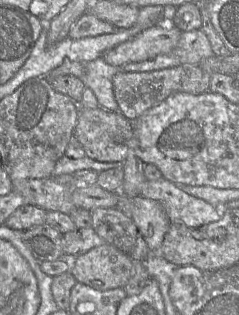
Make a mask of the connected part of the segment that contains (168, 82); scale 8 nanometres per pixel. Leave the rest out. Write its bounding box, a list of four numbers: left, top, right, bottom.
[112,63,210,121]

